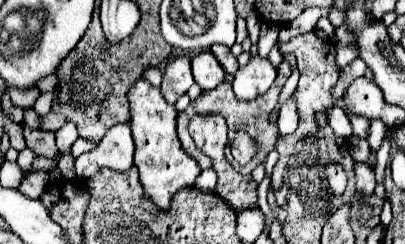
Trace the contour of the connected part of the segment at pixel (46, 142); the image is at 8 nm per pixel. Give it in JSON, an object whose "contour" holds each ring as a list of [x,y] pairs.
{"contour":[[[29,126],[25,128],[25,140],[27,140],[27,148],[31,148],[37,156],[46,158],[54,158],[59,153],[56,146],[55,132],[43,132],[43,130],[33,130]]]}

